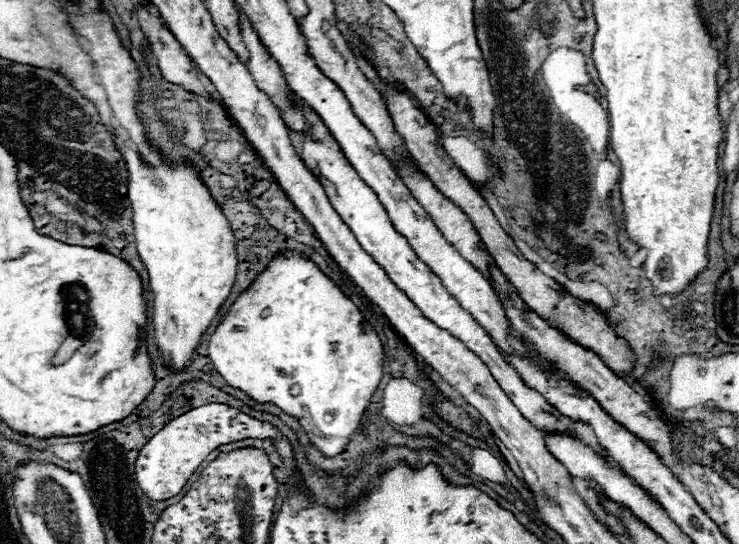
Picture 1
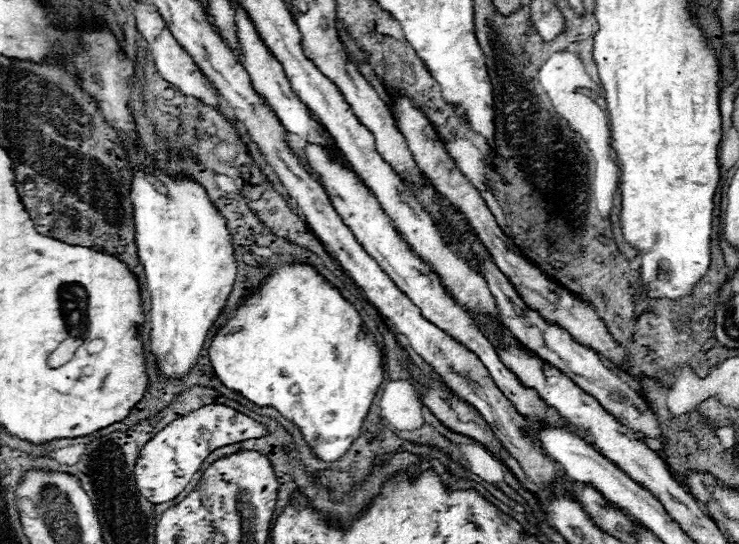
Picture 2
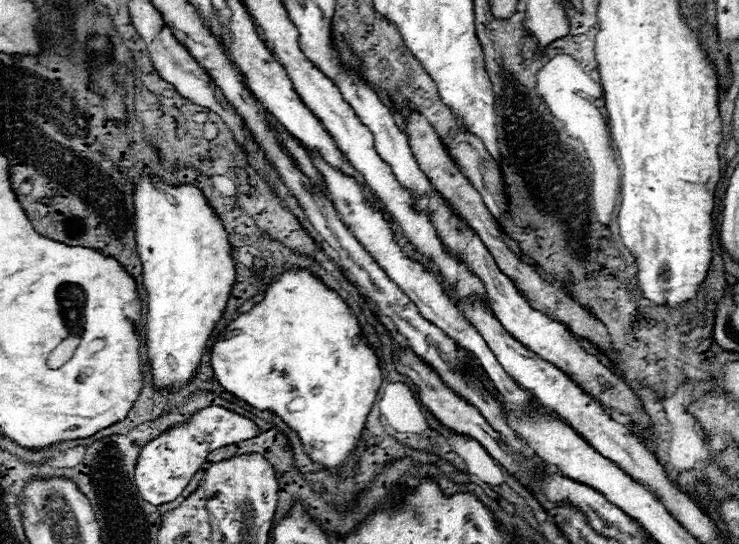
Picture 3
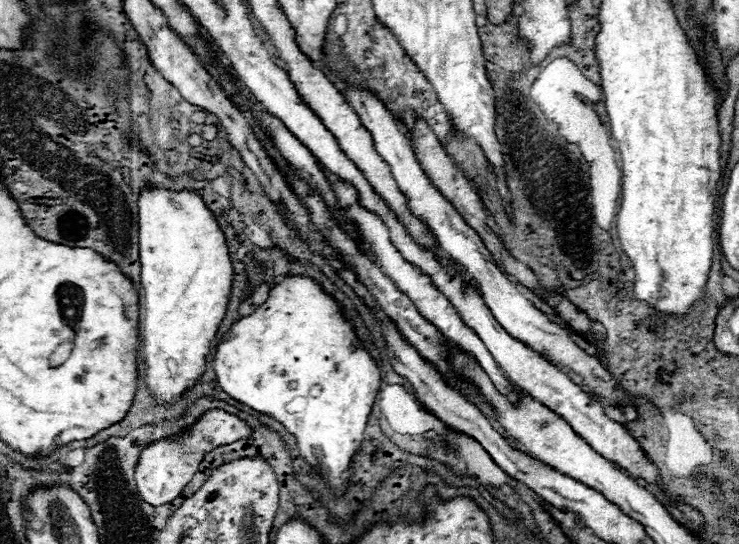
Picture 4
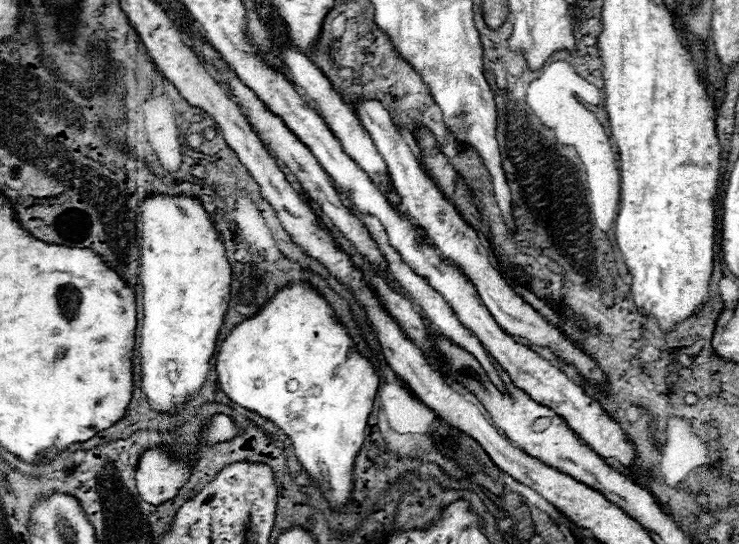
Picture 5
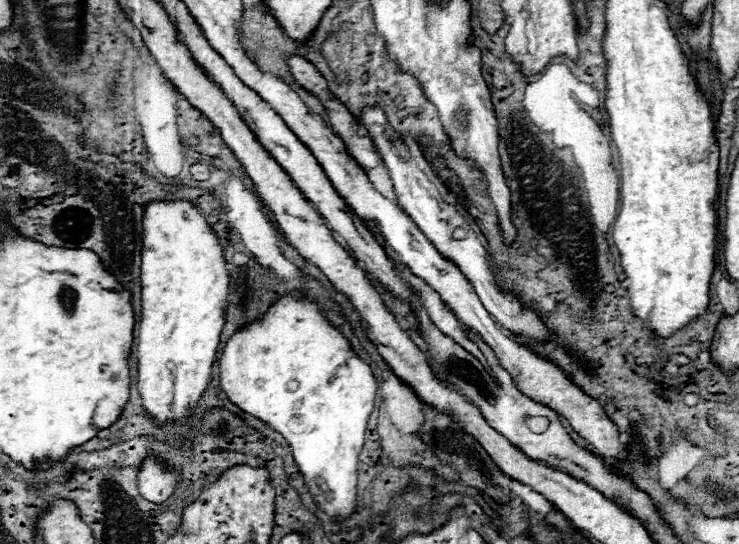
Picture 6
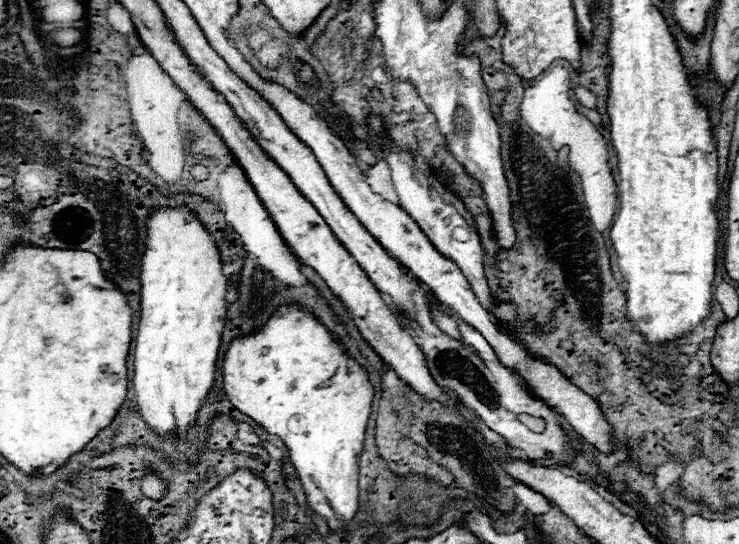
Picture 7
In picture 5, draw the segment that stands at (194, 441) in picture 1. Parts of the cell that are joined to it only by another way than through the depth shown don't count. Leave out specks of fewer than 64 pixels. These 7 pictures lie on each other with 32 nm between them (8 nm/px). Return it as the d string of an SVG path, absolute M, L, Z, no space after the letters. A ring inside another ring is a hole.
M216 416L202 434L204 434L208 440L212 440L212 442L220 442L220 440L230 440L230 438L234 438L234 436L238 434L238 430L240 430L240 428L238 428L228 416ZM160 448L148 450L142 456L136 472L136 484L140 496L154 506L174 498L178 488L186 480L188 480L188 470L184 468L184 464L172 460Z

